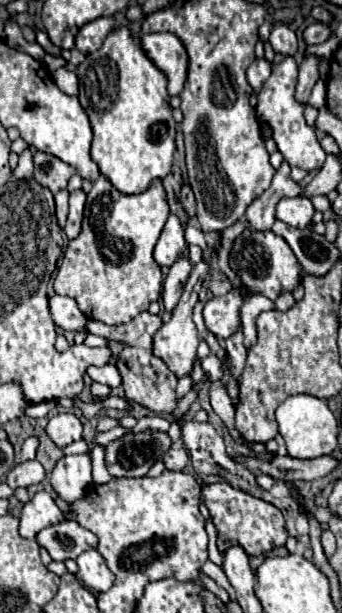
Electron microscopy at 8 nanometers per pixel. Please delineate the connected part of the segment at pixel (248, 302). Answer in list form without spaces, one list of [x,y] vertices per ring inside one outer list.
[[[262,295],[244,297],[240,317],[244,325],[244,345],[246,347],[252,347],[256,343],[256,315],[262,311],[270,311],[270,309],[274,309],[274,303],[268,297],[262,297]]]

